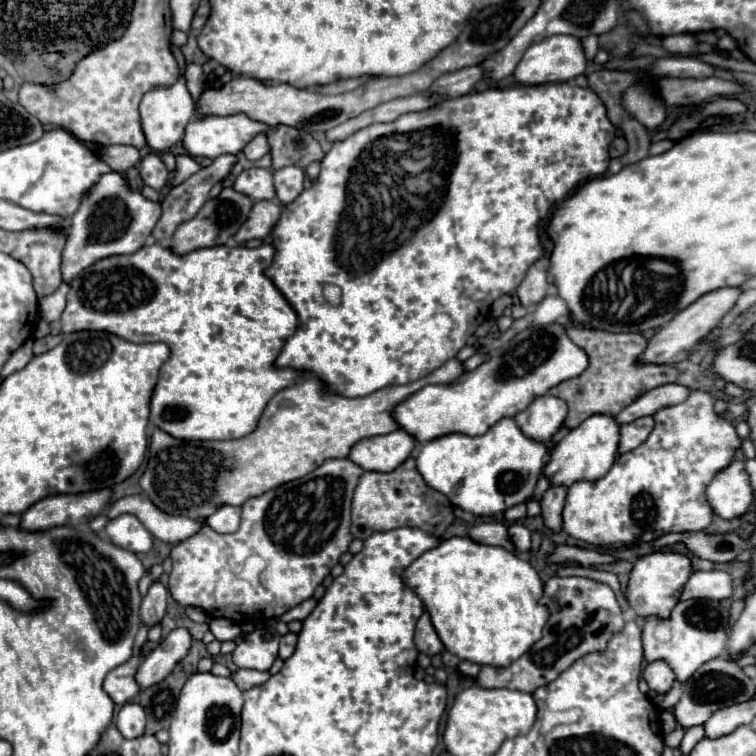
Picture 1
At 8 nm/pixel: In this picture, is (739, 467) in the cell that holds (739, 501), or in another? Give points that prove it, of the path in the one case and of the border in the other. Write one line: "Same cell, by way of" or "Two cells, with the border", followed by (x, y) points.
Same cell, by way of (743, 494), (733, 475)

